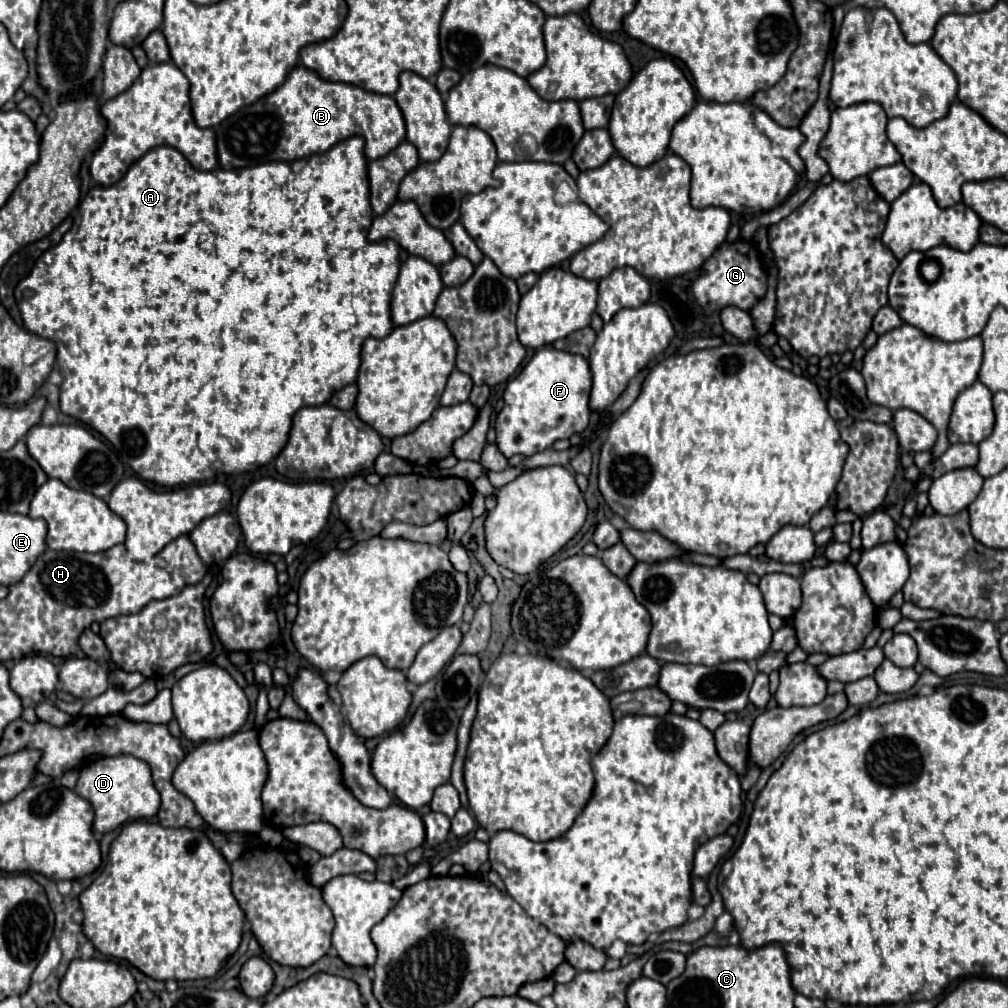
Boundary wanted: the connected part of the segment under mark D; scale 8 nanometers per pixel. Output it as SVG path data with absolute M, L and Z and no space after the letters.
M112 756L92 762L90 766L80 770L80 778L76 782L74 792L92 804L94 808L92 830L98 834L112 832L128 820L152 818L160 808L160 794L154 788L150 768L146 762L134 756Z

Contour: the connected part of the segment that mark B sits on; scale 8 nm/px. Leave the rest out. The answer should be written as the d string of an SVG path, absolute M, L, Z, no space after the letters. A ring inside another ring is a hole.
M296 66L284 84L280 84L272 94L260 98L258 102L240 108L238 114L234 112L230 118L226 118L222 124L214 128L216 132L216 150L218 150L218 162L222 168L246 168L246 166L258 166L274 160L298 160L316 152L326 152L336 142L350 138L350 136L362 136L366 140L366 158L376 160L394 150L404 138L404 118L402 112L392 96L366 92L354 84L346 82L330 82L318 76L314 70L308 70L304 66Z

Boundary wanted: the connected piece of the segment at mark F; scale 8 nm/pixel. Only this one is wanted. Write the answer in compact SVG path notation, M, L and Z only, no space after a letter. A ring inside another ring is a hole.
M554 348L538 350L504 390L504 408L494 424L498 450L506 458L514 454L534 456L560 438L582 434L590 422L590 386L592 374L586 358Z

